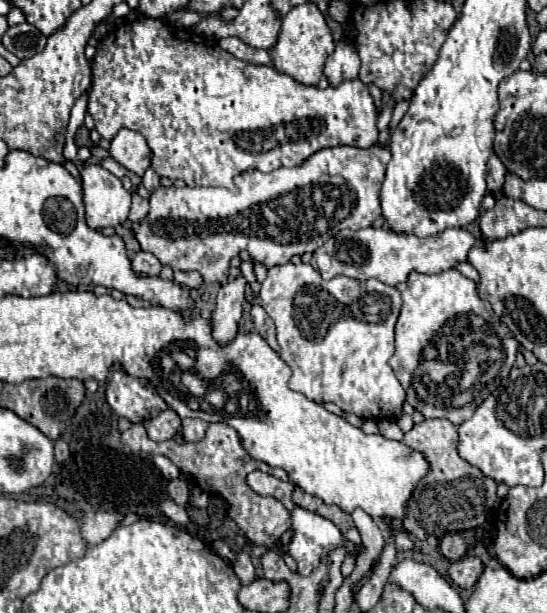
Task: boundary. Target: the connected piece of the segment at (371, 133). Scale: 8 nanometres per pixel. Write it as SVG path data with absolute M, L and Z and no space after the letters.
M138 16L134 22L126 22L120 28L114 28L106 38L102 38L96 46L96 54L92 58L92 72L94 72L94 80L92 80L92 90L88 92L88 114L94 118L96 130L100 132L100 136L104 140L114 138L114 134L118 134L120 128L130 128L136 130L140 134L144 134L144 138L148 140L148 146L152 150L152 166L154 172L158 176L168 176L170 180L182 180L186 182L186 186L224 186L230 188L232 186L232 178L248 168L256 168L262 172L272 172L280 166L300 166L302 162L306 162L306 158L310 158L312 154L316 154L322 148L332 148L332 146L358 146L358 148L370 148L374 144L378 144L378 108L372 100L372 94L368 92L366 84L358 78L354 80L344 80L338 86L328 86L326 90L320 90L316 86L304 86L300 82L294 82L290 76L284 76L280 72L276 72L272 66L254 66L250 62L242 62L238 58L234 58L230 52L222 50L218 46L216 40L212 38L204 38L196 32L186 32L182 28L176 28L172 24L168 24L166 20L160 18L150 18L150 16Z

